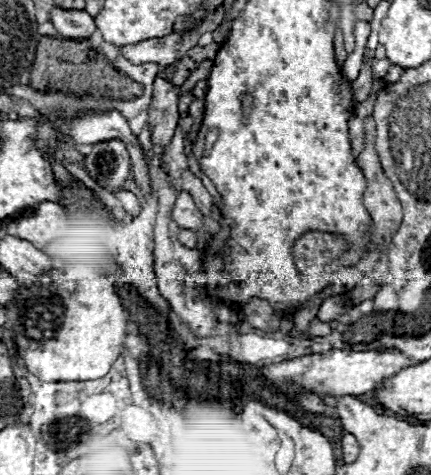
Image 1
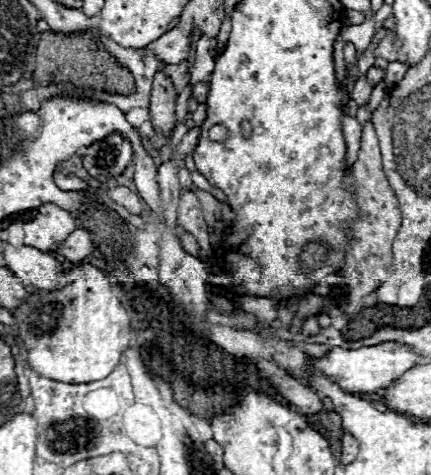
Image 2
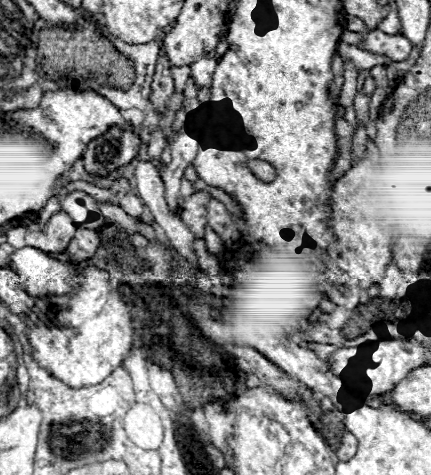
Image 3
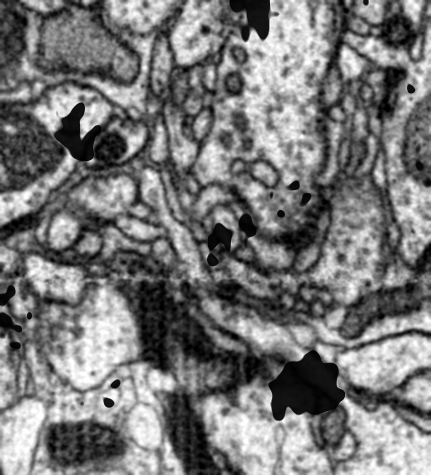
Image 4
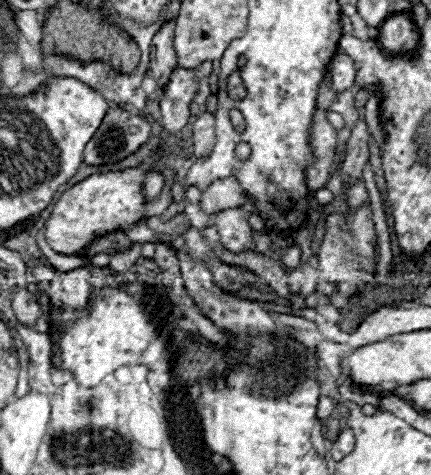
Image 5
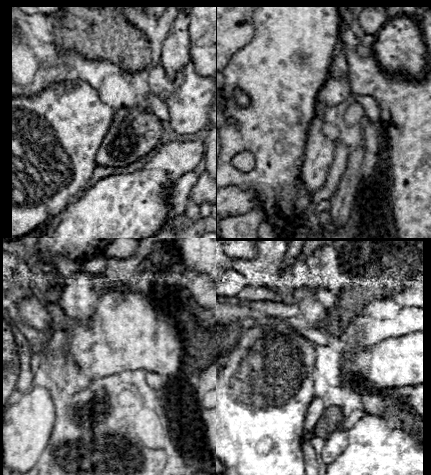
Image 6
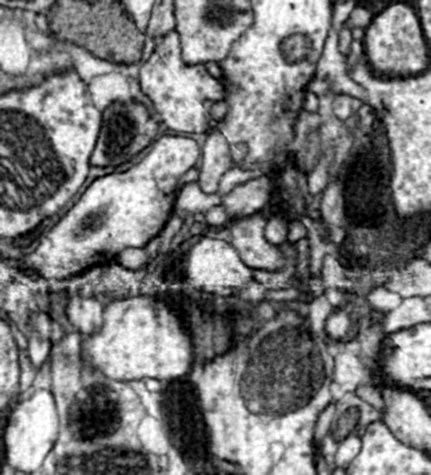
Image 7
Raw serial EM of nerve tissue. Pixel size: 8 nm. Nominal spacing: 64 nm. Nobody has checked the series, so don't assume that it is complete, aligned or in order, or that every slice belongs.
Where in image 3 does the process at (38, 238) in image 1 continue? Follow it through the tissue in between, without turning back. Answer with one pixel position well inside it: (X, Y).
(53, 239)

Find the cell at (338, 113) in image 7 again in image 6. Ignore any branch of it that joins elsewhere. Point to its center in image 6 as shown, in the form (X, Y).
(353, 115)

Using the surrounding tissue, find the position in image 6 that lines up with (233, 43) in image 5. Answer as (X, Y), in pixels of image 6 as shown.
(234, 50)

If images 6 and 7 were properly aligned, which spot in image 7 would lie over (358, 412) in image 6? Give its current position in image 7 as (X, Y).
(372, 415)

